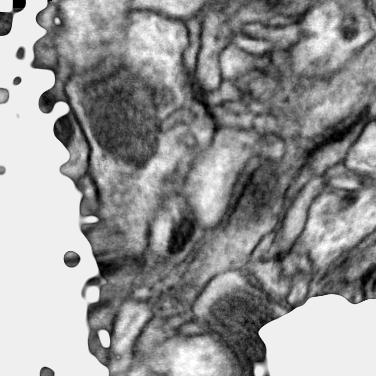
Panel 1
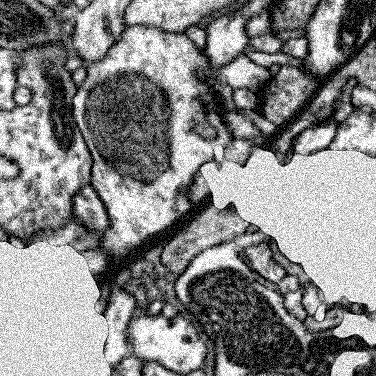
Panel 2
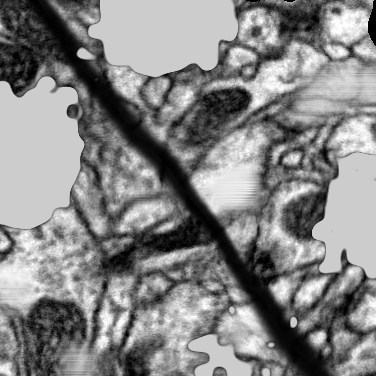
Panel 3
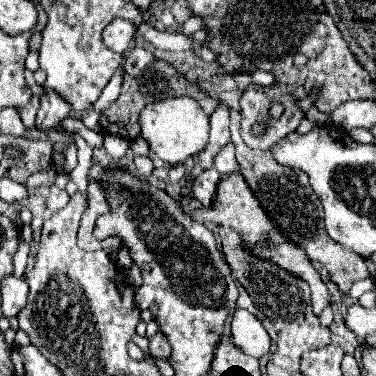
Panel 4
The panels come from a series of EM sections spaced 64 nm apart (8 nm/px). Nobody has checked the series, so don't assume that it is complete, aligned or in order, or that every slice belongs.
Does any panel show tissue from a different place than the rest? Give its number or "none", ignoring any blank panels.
4

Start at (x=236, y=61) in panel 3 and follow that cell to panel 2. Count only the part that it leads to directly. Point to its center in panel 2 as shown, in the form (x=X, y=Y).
(x=297, y=47)

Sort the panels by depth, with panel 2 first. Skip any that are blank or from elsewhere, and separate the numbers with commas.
2, 1, 3

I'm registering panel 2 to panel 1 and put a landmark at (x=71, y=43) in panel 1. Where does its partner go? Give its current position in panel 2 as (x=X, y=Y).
(x=87, y=56)

